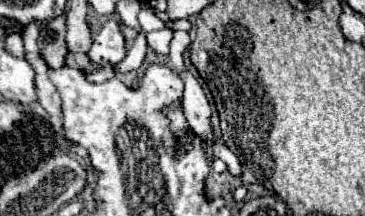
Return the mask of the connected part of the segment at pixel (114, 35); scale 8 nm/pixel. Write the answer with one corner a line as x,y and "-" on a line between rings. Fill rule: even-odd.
106,21
102,25
102,29
98,31
98,35
94,35
92,39
96,39
88,51
90,59
96,61
98,65
106,65
106,63
120,63
124,59
124,35
120,33
116,21

